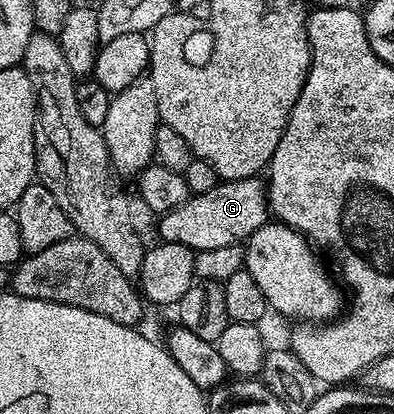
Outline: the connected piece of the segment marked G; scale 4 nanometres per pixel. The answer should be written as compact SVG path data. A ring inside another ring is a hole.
M250 176L240 180L225 180L217 186L213 186L213 190L208 190L205 194L192 196L190 200L185 201L177 210L162 213L158 220L158 239L160 241L183 244L194 253L201 250L214 250L216 246L243 244L261 225L268 223L267 185L259 176Z

